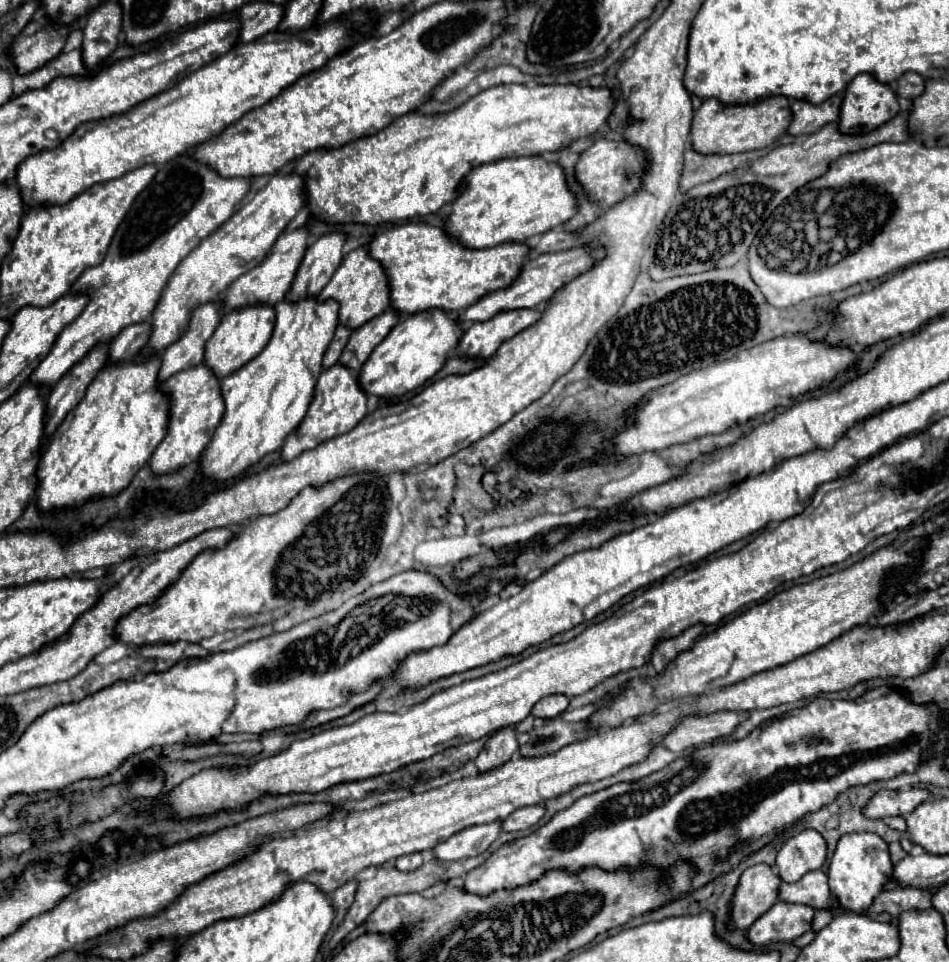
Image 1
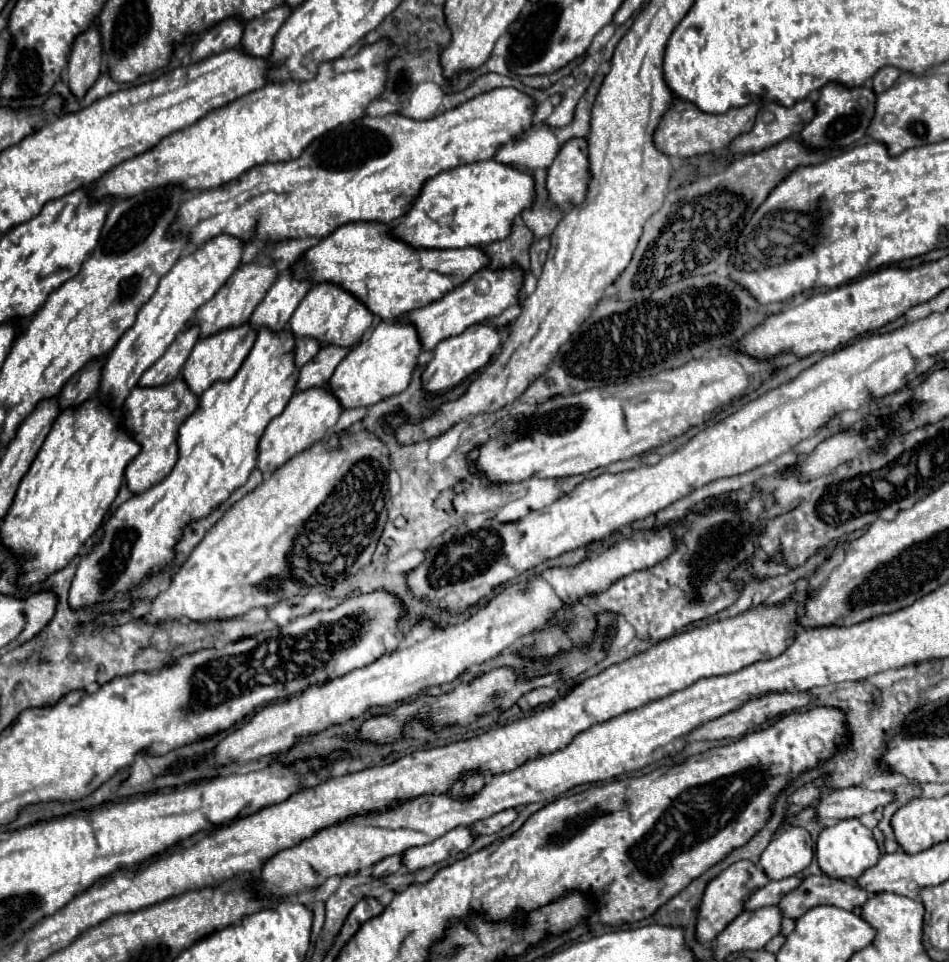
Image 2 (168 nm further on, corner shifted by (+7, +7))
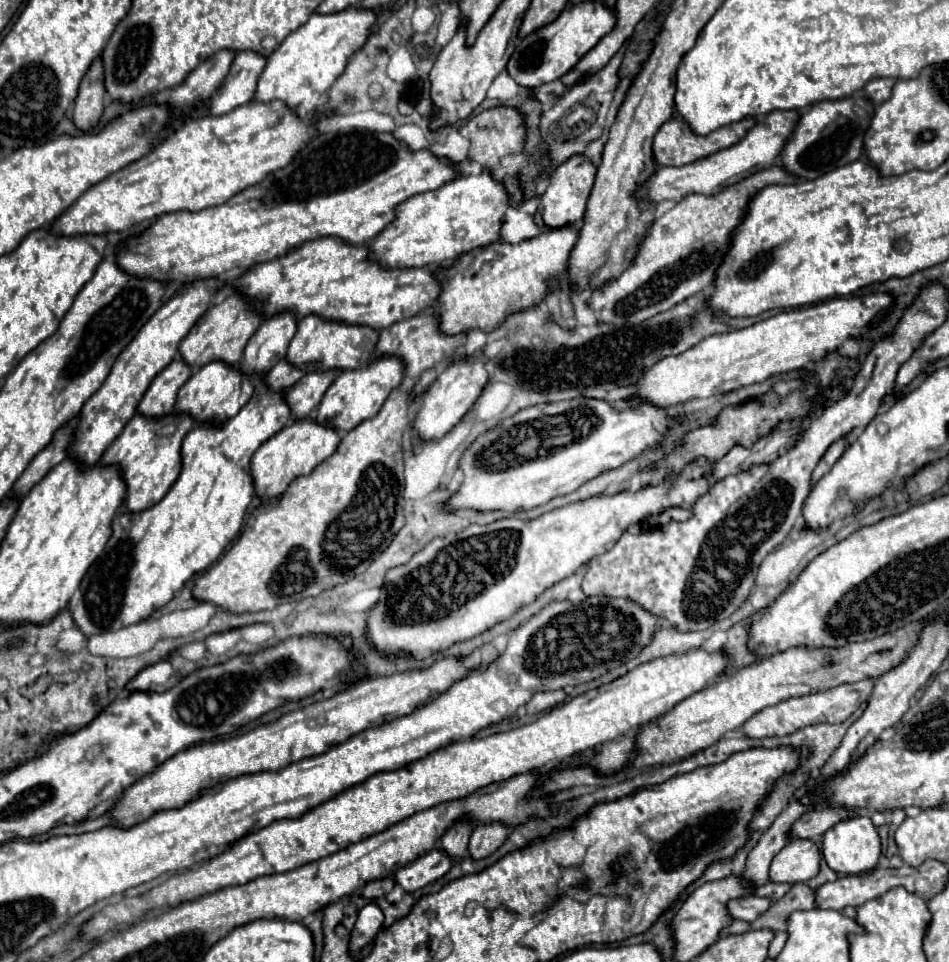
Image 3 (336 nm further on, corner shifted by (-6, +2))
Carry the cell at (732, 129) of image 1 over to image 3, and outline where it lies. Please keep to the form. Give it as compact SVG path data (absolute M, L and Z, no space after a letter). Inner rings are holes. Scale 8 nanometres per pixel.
M672 118L668 120L660 130L658 134L654 136L654 160L658 166L684 166L684 164L690 164L694 160L700 160L704 156L710 156L714 152L720 152L724 148L730 148L734 146L736 142L740 142L746 132L756 124L754 118L744 118L740 122L734 122L734 124L728 124L728 126L722 126L706 136L700 136L700 134L694 134L690 124L684 120L684 118Z

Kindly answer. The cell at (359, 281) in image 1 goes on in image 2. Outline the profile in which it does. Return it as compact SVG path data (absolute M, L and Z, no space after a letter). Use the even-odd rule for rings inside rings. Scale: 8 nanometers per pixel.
M321 283L321 285L313 285L309 293L303 297L303 301L299 303L299 307L295 309L289 321L289 331L293 333L293 337L311 337L321 341L321 345L337 345L351 349L359 345L363 335L369 331L371 323L373 323L373 315L351 293L339 289L337 285Z

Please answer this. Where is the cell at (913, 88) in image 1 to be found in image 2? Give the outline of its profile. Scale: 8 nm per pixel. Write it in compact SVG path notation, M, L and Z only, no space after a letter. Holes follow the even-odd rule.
M883 67L883 69L879 69L879 71L873 75L873 79L871 79L871 89L873 89L875 93L883 93L885 89L889 89L889 87L897 81L897 77L899 77L899 69L895 69L895 67Z

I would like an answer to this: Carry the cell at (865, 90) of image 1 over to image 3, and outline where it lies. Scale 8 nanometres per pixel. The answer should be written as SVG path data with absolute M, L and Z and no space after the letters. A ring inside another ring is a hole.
M842 98L842 100L822 100L810 106L806 114L802 114L800 122L788 144L782 150L782 160L786 170L792 174L812 180L840 168L848 162L858 160L864 154L864 134L870 128L870 120L874 116L874 104L868 98Z

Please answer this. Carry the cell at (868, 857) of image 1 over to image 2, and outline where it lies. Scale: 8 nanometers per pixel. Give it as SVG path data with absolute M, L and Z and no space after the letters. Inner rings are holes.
M843 819L819 833L815 855L825 875L835 879L857 879L867 867L873 867L879 861L879 847L873 839L871 829L861 825L859 819Z

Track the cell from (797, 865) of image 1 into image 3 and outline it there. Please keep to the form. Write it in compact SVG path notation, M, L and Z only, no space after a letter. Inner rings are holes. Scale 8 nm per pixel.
M794 838L772 860L772 882L808 882L820 872L820 848L806 838Z

